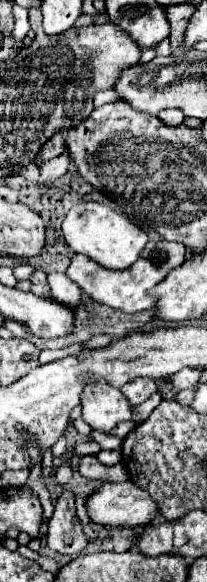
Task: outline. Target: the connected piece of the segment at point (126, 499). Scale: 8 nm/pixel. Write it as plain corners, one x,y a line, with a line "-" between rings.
130,480
124,484
108,482
88,498
90,520
102,526
150,526
158,516
158,506

